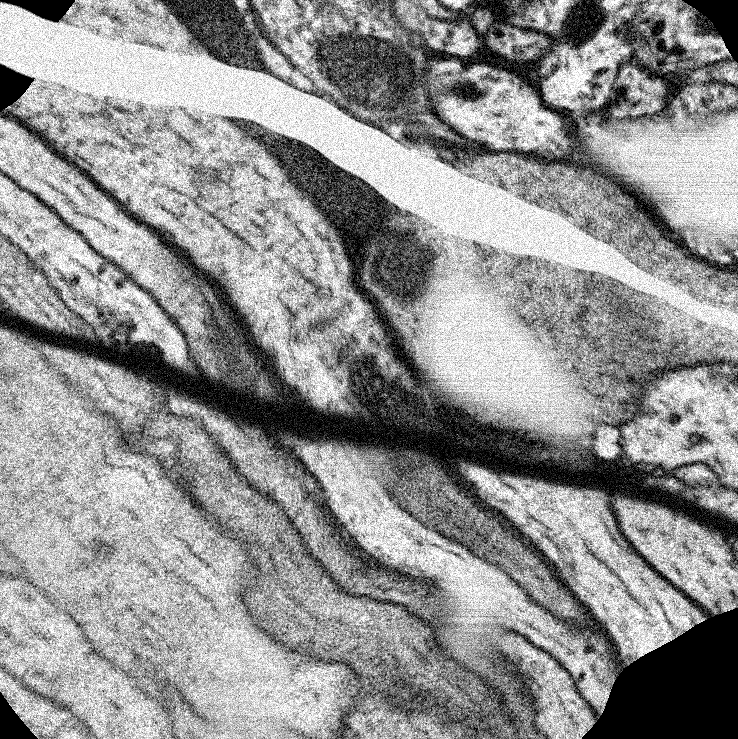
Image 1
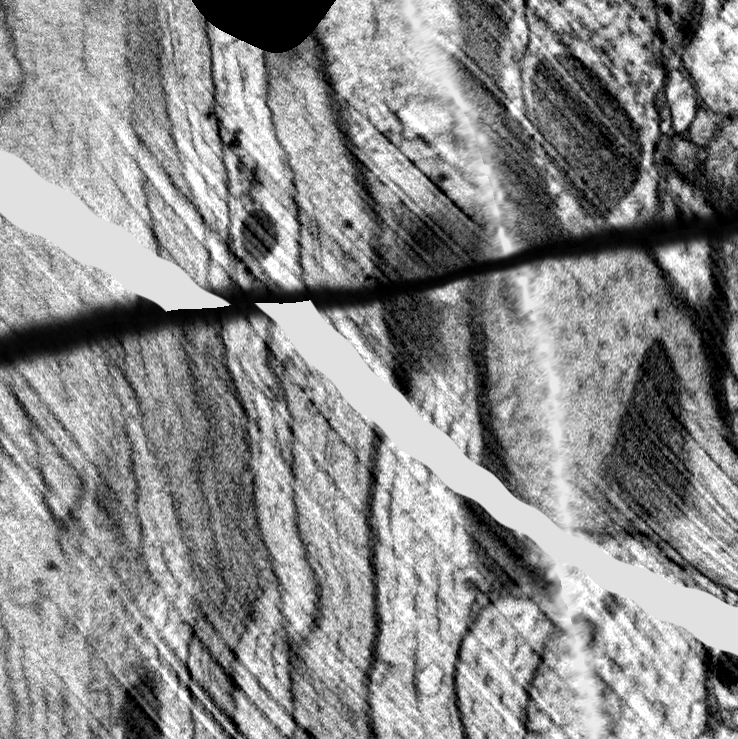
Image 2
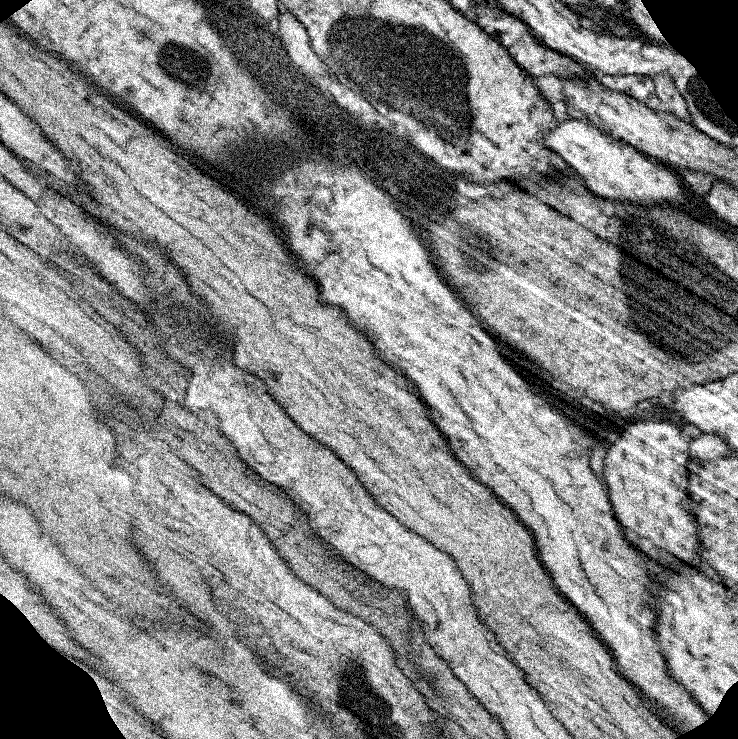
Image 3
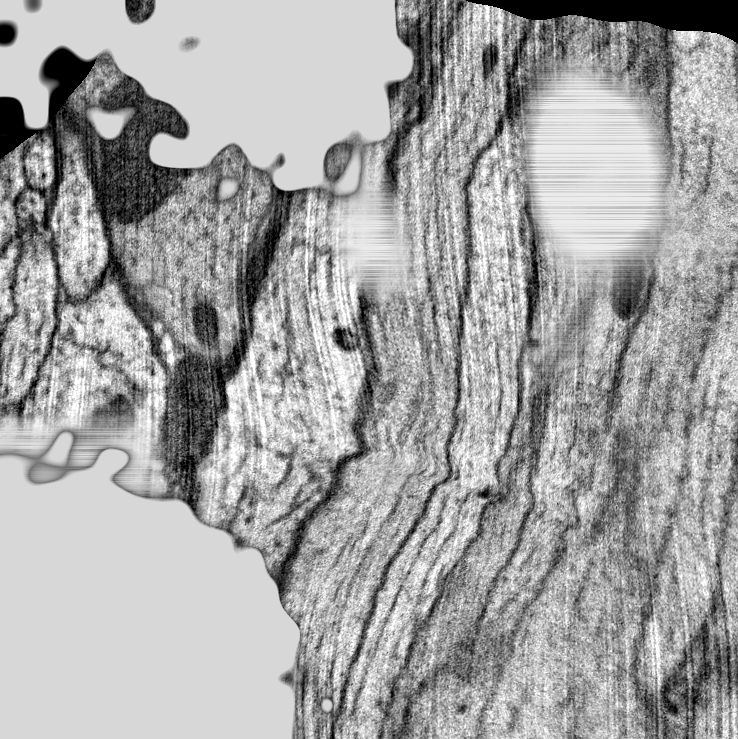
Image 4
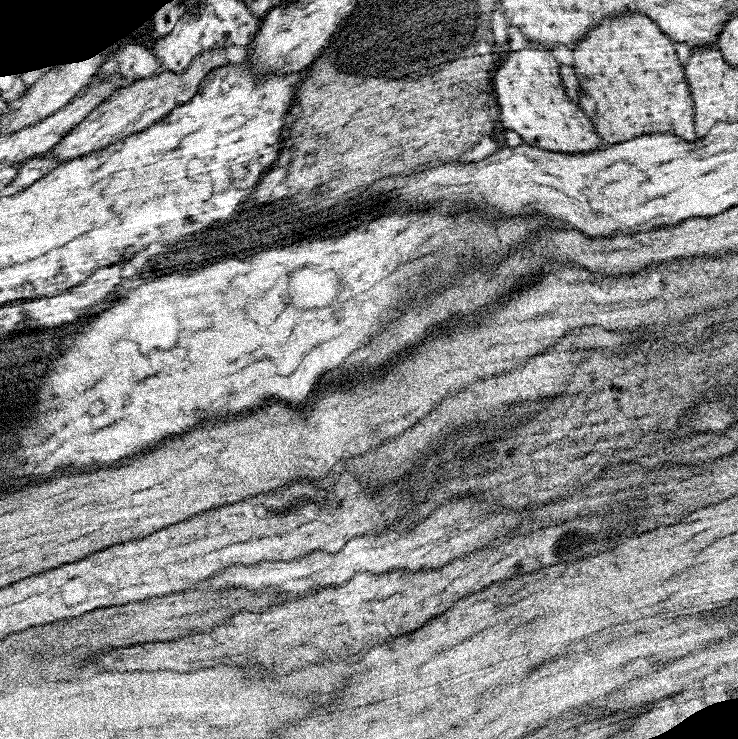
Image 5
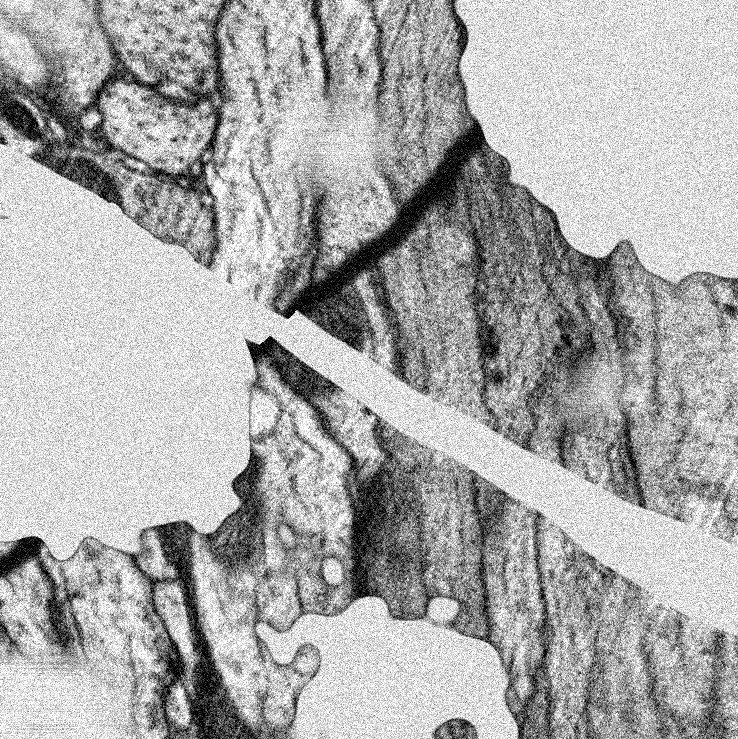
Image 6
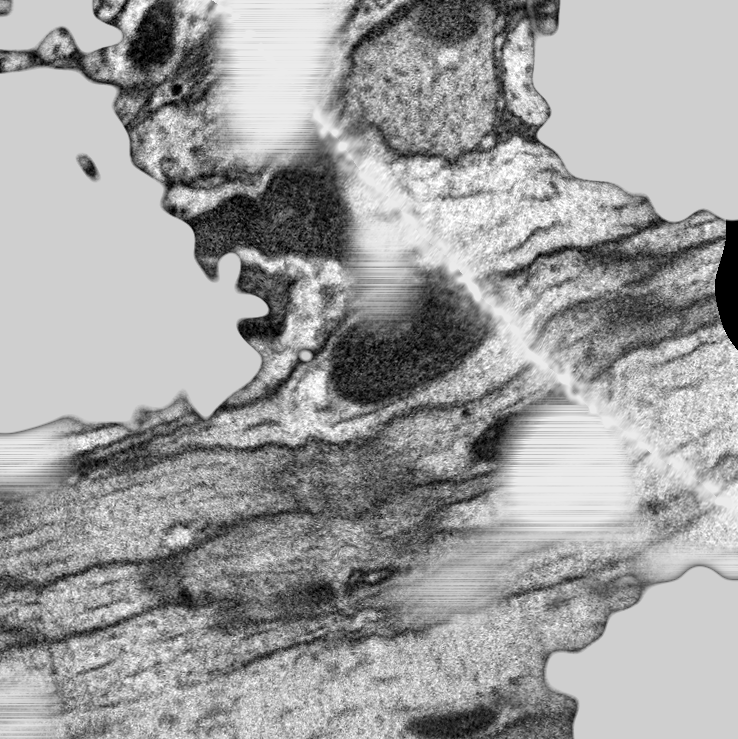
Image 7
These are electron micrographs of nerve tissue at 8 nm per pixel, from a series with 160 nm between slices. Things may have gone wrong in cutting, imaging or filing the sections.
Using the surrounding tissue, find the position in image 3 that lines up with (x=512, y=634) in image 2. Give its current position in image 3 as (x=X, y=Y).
(x=639, y=479)

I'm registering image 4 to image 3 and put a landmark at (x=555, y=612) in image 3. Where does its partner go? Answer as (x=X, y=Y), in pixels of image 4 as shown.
(x=458, y=77)

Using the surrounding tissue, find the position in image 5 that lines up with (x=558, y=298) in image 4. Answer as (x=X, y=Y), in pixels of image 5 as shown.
(x=538, y=491)

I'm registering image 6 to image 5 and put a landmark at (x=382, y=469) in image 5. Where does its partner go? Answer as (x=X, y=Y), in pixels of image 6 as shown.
(x=467, y=362)

